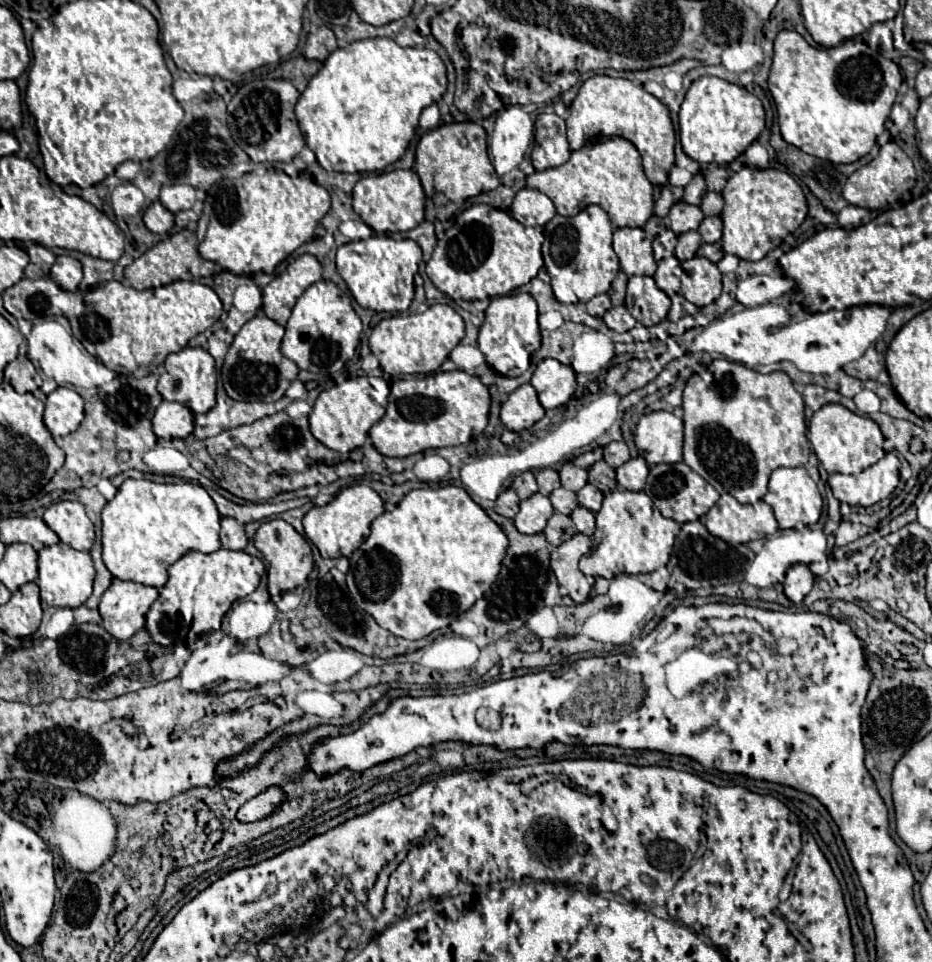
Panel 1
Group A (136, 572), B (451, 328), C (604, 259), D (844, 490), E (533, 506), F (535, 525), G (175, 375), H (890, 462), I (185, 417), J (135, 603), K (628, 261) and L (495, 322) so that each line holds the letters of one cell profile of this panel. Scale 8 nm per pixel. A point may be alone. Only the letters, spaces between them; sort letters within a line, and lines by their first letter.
A
B
C
D H
E F
G
I
J
K
L

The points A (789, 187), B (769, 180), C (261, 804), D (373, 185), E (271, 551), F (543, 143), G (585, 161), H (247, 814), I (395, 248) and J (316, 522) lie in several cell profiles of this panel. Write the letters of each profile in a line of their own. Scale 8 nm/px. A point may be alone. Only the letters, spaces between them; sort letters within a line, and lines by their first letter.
A B
C H
D
E
F
G
I
J

